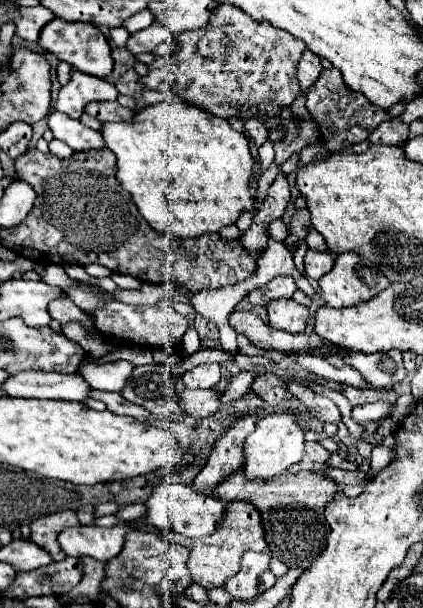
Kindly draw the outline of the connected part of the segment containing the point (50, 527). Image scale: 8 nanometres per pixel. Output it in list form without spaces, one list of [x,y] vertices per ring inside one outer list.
[[[59,511],[53,515],[45,515],[41,519],[35,519],[29,525],[31,541],[43,547],[45,551],[49,551],[55,561],[61,561],[65,553],[57,543],[57,535],[63,531],[63,527],[69,527],[69,525],[79,525],[75,511]]]

